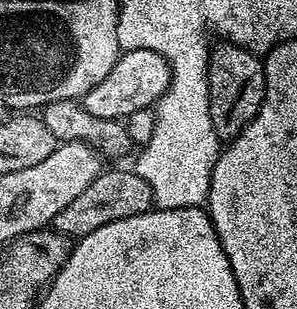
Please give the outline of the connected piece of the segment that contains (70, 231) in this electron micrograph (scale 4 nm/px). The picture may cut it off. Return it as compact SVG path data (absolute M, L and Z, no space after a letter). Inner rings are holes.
M105 169L88 185L74 201L69 201L61 213L57 213L53 224L59 234L78 241L93 233L93 229L101 229L101 225L109 225L109 221L125 221L125 217L137 217L137 213L145 213L155 207L153 189L133 169L127 171L111 171Z

